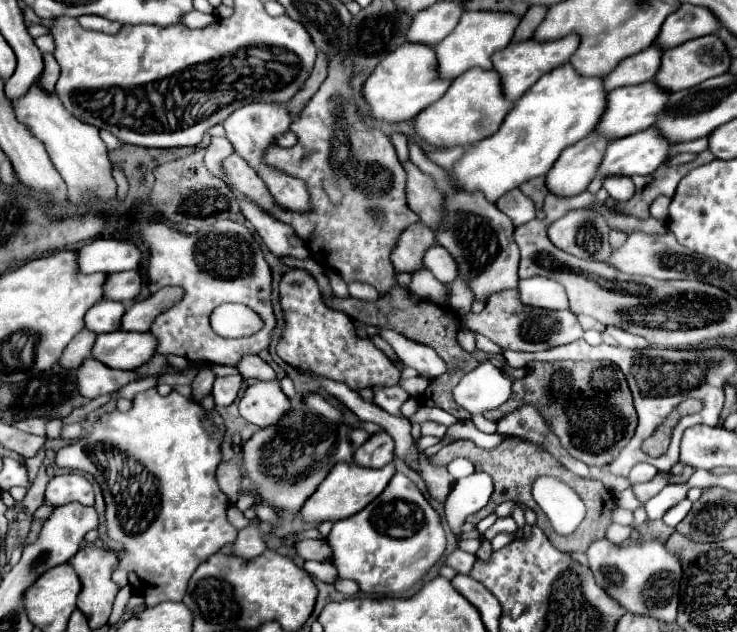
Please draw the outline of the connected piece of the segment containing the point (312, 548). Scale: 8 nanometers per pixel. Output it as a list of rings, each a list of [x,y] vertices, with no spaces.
[[[301,540],[296,550],[303,560],[317,560],[317,562],[331,562],[331,548],[325,540]]]

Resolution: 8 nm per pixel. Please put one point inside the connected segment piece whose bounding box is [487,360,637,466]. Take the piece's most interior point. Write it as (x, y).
(589, 405)

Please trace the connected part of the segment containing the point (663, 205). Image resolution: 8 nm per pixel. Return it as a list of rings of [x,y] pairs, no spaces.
[[[659,196],[659,198],[651,204],[651,208],[649,208],[651,216],[653,216],[653,218],[657,218],[657,220],[667,220],[667,206],[669,206],[669,204],[671,204],[671,200],[669,200],[669,198]]]

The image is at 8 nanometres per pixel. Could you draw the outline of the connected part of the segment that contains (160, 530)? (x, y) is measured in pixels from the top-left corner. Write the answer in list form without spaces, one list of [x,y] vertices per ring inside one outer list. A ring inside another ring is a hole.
[[[151,388],[133,398],[131,410],[113,410],[99,416],[87,436],[63,446],[55,456],[59,468],[87,472],[101,486],[107,504],[105,516],[109,536],[125,546],[125,556],[119,558],[119,568],[127,570],[133,592],[145,596],[147,606],[155,606],[165,600],[181,600],[195,568],[221,546],[231,544],[237,536],[237,528],[233,528],[225,516],[229,504],[227,496],[215,480],[215,470],[221,462],[219,446],[225,432],[223,418],[213,412],[213,420],[219,426],[219,432],[213,436],[205,432],[203,418],[205,414],[197,402],[175,390],[161,396],[155,388]]]

